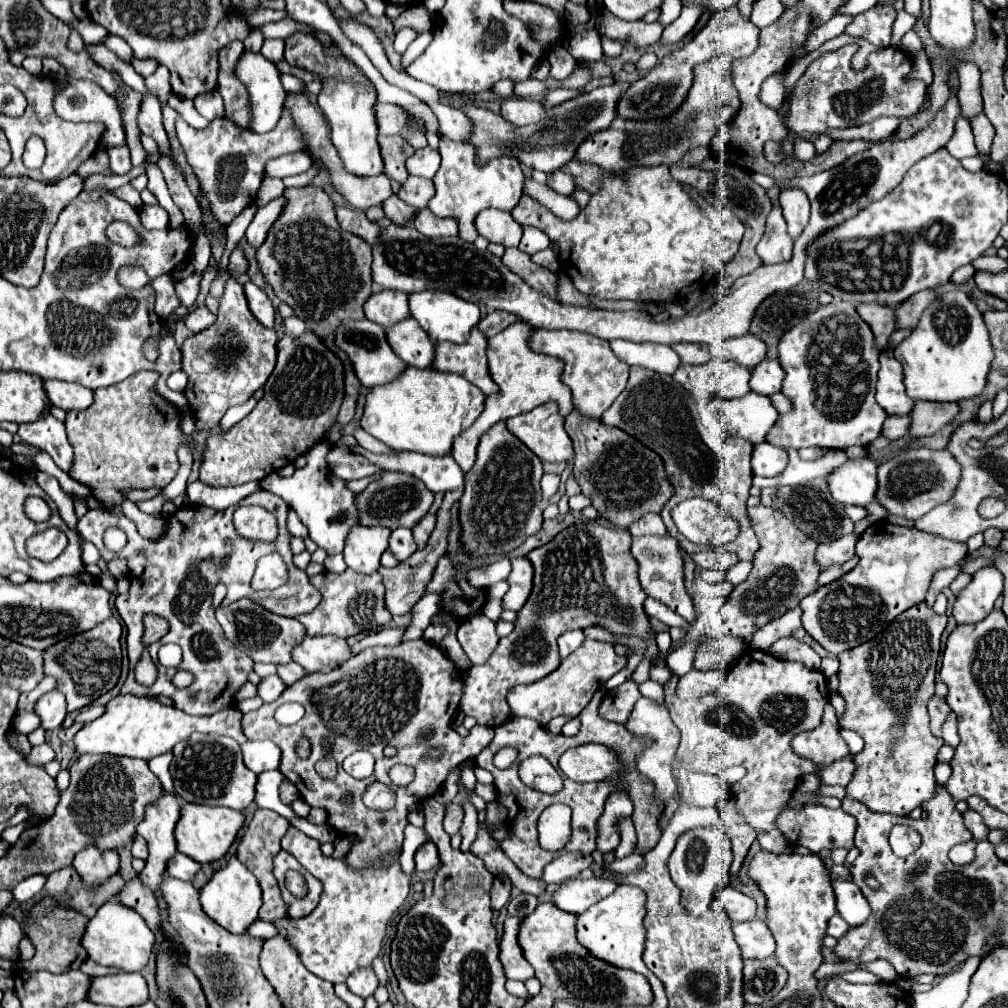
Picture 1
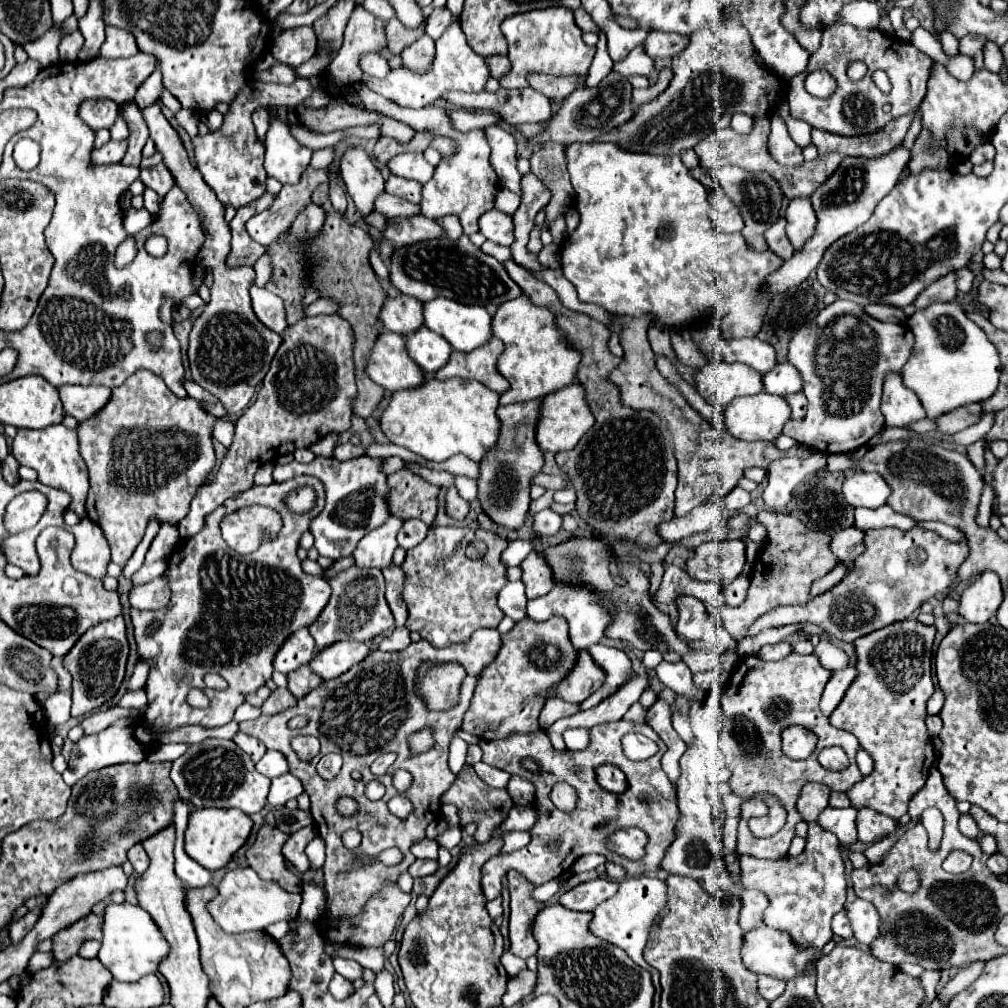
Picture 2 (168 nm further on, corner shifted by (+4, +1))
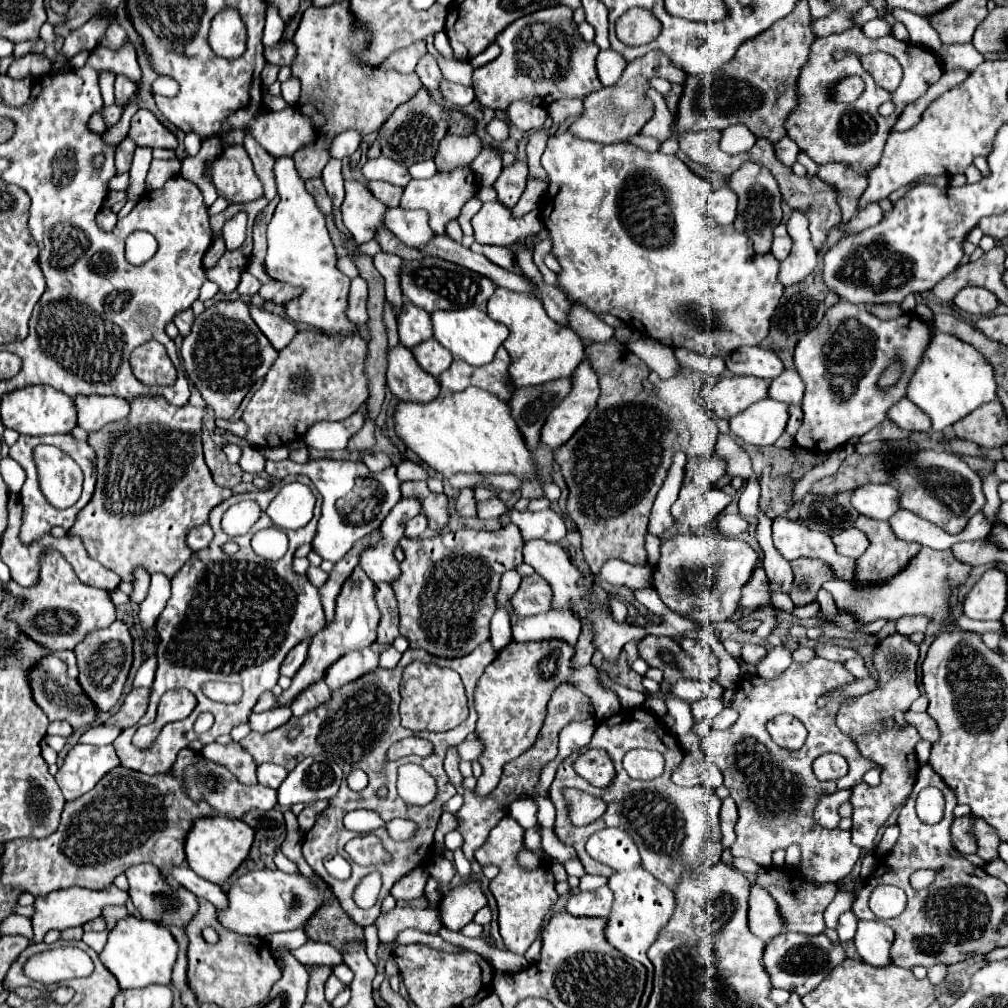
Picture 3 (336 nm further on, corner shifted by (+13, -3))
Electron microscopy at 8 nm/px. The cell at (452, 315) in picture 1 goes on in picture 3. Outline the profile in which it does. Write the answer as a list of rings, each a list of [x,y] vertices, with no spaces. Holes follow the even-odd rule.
[[[475,307],[459,309],[459,311],[435,311],[431,317],[433,317],[435,339],[443,347],[447,347],[455,357],[459,357],[475,367],[491,363],[491,359],[495,359],[497,349],[509,337],[509,329],[503,323],[489,319],[487,313],[483,313]]]

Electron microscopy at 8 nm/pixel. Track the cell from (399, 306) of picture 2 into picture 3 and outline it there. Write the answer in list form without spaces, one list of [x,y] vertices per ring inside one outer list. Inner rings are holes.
[[[405,303],[403,311],[399,313],[399,341],[401,345],[405,345],[407,349],[433,339],[433,331],[431,331],[431,315],[419,307],[415,307],[413,303]]]

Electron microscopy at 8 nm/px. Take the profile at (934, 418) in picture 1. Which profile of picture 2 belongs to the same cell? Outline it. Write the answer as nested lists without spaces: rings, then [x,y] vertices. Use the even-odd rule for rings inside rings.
[[[972,403],[968,407],[958,407],[956,411],[948,411],[948,415],[942,415],[940,419],[934,419],[936,431],[942,435],[954,435],[970,425],[974,425],[982,415],[982,409],[978,403]]]

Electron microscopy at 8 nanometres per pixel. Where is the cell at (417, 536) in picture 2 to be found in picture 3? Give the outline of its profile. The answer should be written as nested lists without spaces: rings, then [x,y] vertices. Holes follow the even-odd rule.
[[[417,515],[407,521],[405,525],[405,537],[417,537],[427,529],[427,515]]]

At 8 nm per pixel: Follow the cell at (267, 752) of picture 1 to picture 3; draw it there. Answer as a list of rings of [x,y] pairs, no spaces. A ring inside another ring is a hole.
[[[265,763],[265,765],[259,765],[259,767],[257,767],[257,777],[259,777],[259,785],[277,789],[277,787],[285,781],[287,769],[285,769],[285,767],[279,767],[279,765]]]

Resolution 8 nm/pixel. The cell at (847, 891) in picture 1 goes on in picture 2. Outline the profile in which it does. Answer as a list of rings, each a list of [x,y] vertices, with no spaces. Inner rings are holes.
[[[856,899],[850,905],[846,905],[844,909],[846,909],[846,915],[850,919],[854,937],[860,943],[870,945],[876,939],[878,925],[880,925],[880,917],[878,917],[878,911],[874,909],[874,905],[868,903],[868,901]]]

